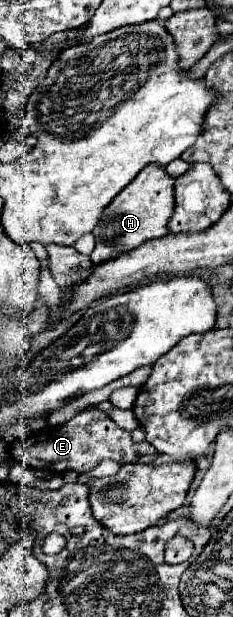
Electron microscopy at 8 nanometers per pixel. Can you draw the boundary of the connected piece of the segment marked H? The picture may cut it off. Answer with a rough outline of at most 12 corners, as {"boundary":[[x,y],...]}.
{"boundary":[[146,166],[102,212],[94,266],[168,234],[174,178]]}

